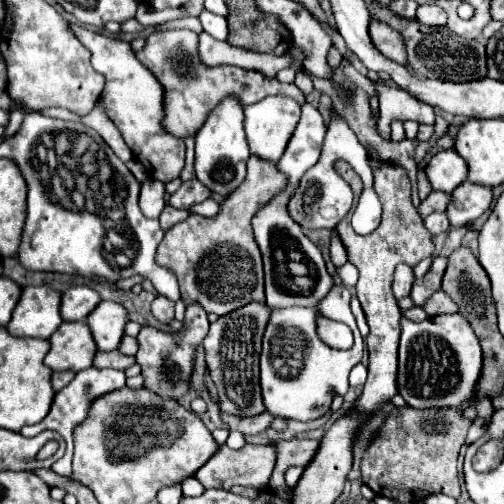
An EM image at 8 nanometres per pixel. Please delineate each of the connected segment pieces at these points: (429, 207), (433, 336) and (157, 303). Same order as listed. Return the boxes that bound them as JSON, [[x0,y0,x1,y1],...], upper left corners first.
[[418,190,450,218],[396,314,494,416],[152,296,174,324]]

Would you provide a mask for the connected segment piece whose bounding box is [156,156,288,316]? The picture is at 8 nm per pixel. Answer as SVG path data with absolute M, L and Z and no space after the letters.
M250 156L244 182L222 202L218 216L204 218L200 214L190 214L184 222L178 222L164 232L156 262L176 272L182 300L186 304L198 302L206 312L224 316L252 300L264 302L262 258L250 220L264 204L268 204L268 200L272 200L272 196L276 196L276 192L284 190L284 184L288 184L288 178L276 168L276 164Z

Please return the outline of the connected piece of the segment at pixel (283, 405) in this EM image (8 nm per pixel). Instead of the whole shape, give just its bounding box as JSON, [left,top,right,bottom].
[260,286,364,420]

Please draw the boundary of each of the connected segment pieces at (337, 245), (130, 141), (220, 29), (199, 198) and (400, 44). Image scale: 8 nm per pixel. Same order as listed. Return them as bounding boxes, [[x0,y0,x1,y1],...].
[[330,232,348,266],[72,26,186,182],[200,10,228,42],[170,180,212,210],[370,20,406,64]]

